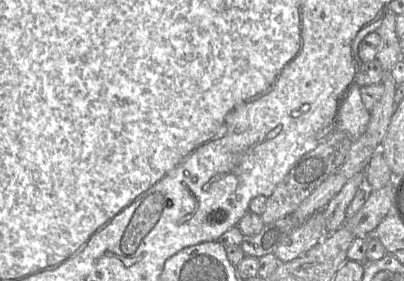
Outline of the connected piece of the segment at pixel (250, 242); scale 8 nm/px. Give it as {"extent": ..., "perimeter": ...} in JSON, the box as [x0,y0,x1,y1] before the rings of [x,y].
{"extent":[241,216,300,257],"perimeter":[[[286,216],[270,224],[252,236],[244,236],[241,243],[245,256],[263,257],[274,254],[280,243],[300,224],[294,216]]]}

